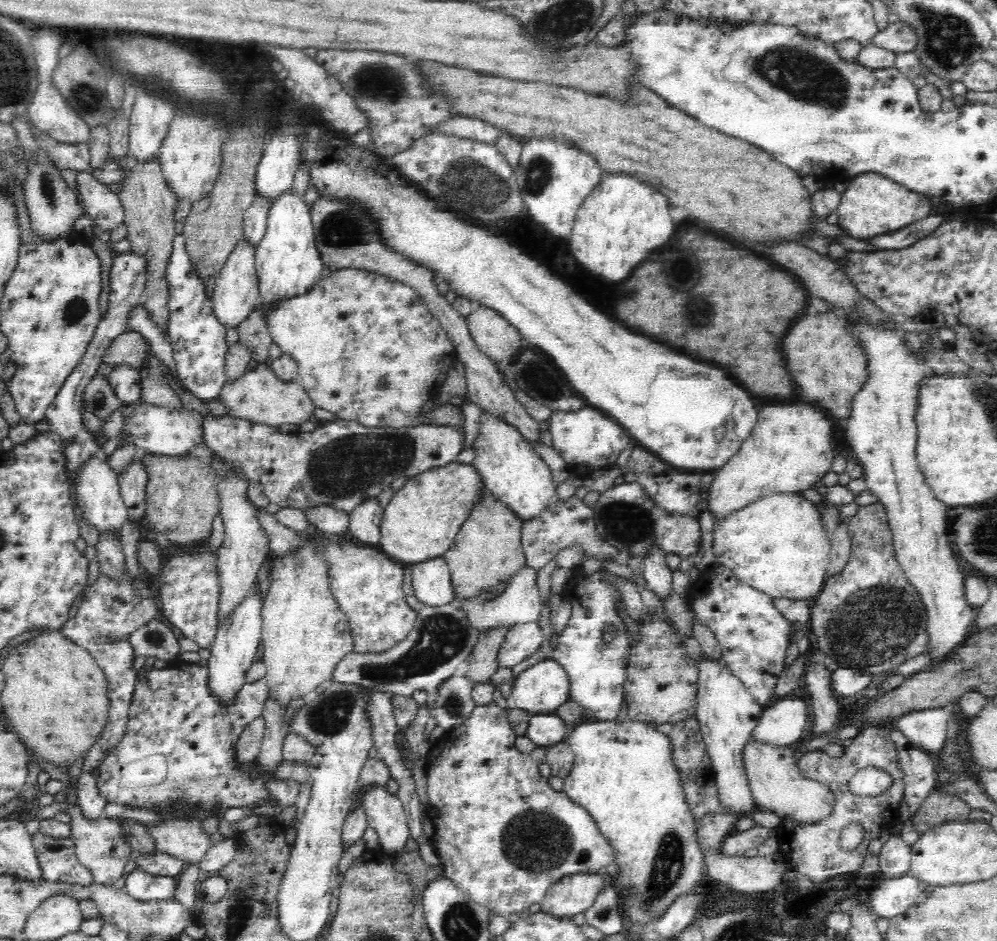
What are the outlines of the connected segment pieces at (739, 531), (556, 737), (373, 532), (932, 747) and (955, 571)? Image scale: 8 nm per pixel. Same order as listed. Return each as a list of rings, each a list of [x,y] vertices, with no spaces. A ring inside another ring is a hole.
[[[775,492],[758,497],[714,522],[712,550],[715,566],[726,567],[739,581],[765,592],[773,599],[812,601],[822,590],[830,560],[831,544],[821,520],[818,507],[799,493]]]
[[[552,714],[532,715],[529,721],[526,736],[537,747],[554,746],[566,740],[570,727]]]
[[[376,498],[363,500],[349,512],[348,530],[356,538],[355,541],[362,541],[372,547],[378,546],[379,524],[383,517],[383,510],[384,507]]]
[[[943,707],[914,712],[898,719],[893,727],[908,738],[910,746],[935,756],[946,740],[945,728],[950,711],[951,708]]]
[[[847,315],[846,317],[852,321],[853,332],[855,332],[855,336],[861,340],[861,344],[863,344],[863,348],[865,348],[864,351],[866,351],[866,357],[868,357],[868,378],[862,385],[862,388],[856,393],[856,398],[854,398],[854,404],[852,404],[850,416],[847,416],[847,420],[843,424],[842,429],[845,430],[844,439],[846,439],[848,444],[850,444],[850,450],[852,450],[854,458],[856,458],[856,460],[858,460],[858,462],[864,466],[863,479],[866,482],[866,487],[871,490],[872,494],[878,498],[877,501],[885,508],[889,529],[891,530],[893,549],[895,550],[896,560],[898,561],[899,567],[902,569],[902,572],[906,575],[907,581],[919,594],[919,599],[926,609],[927,643],[925,644],[925,649],[923,652],[926,654],[926,658],[928,658],[928,666],[938,666],[938,664],[946,662],[946,660],[950,658],[950,655],[952,655],[952,652],[955,653],[956,650],[958,650],[958,648],[964,644],[964,640],[971,636],[971,624],[976,620],[977,615],[973,606],[969,606],[968,601],[966,601],[964,571],[962,571],[962,568],[960,568],[962,564],[960,563],[958,555],[956,554],[956,550],[954,549],[954,545],[952,544],[952,540],[948,531],[950,523],[946,516],[946,510],[948,510],[948,506],[942,501],[936,499],[932,489],[928,487],[928,484],[926,484],[917,461],[917,454],[915,451],[917,445],[917,424],[915,423],[915,412],[918,408],[916,384],[925,375],[927,369],[923,366],[921,360],[916,358],[916,356],[911,356],[911,354],[905,351],[906,349],[904,349],[904,343],[902,343],[902,340],[904,340],[904,332],[901,332],[901,330],[890,333],[886,331],[885,328],[884,331],[880,331],[880,328],[869,328],[869,326],[866,326],[863,324],[863,322],[859,322],[859,320],[853,320],[853,318],[849,318]]]

